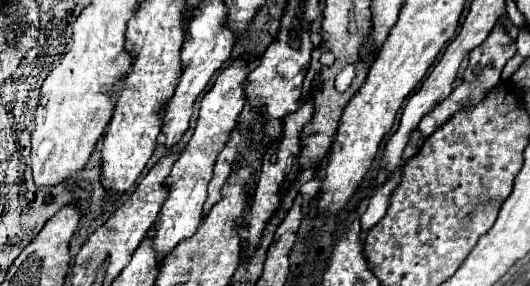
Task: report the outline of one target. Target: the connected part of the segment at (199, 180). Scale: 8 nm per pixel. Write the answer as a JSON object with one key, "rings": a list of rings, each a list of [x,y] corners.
{"rings":[[[236,59],[230,67],[226,67],[214,87],[202,97],[200,103],[200,117],[196,121],[196,129],[184,151],[180,153],[178,161],[172,167],[172,173],[166,179],[170,189],[166,203],[156,219],[156,233],[154,233],[154,249],[160,255],[160,261],[186,237],[192,237],[202,221],[204,201],[206,201],[206,187],[212,179],[212,167],[216,163],[216,155],[220,147],[228,141],[228,131],[236,129],[236,115],[240,115],[240,107],[244,107],[244,79],[248,77],[248,61]]]}

